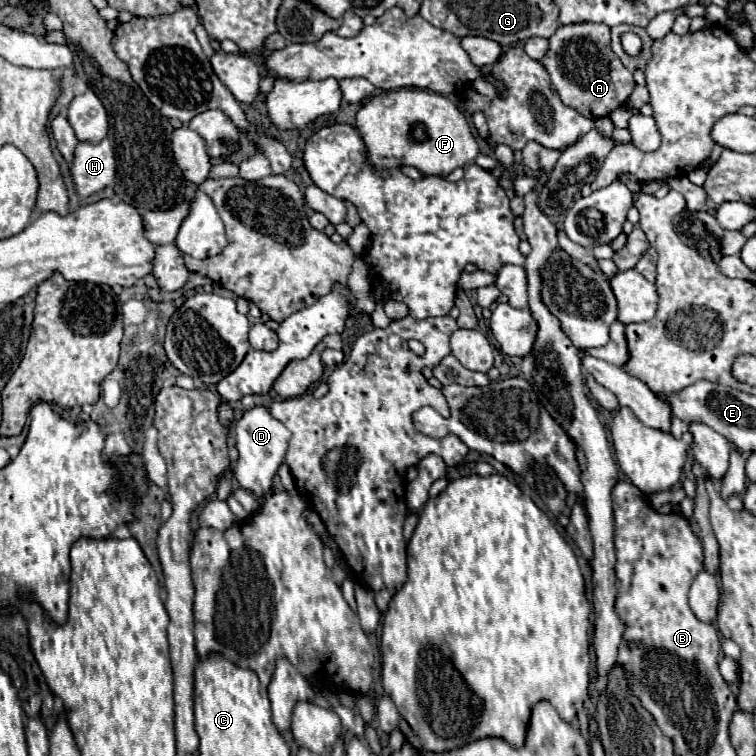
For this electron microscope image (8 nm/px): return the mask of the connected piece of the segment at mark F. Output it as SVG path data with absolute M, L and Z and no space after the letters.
M398 89L370 97L356 113L356 129L362 135L370 165L386 177L402 165L416 167L422 175L448 175L456 167L474 163L478 143L464 113L448 97L422 91Z

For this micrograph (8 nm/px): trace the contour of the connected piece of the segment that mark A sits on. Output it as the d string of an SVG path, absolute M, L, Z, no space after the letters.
M576 23L576 25L562 25L560 29L556 29L556 33L550 37L550 49L544 55L542 63L548 69L552 77L552 85L560 93L562 103L574 107L576 111L580 111L590 119L600 119L612 113L628 99L628 95L636 85L632 73L622 65L622 61L610 47L610 27L600 23Z

